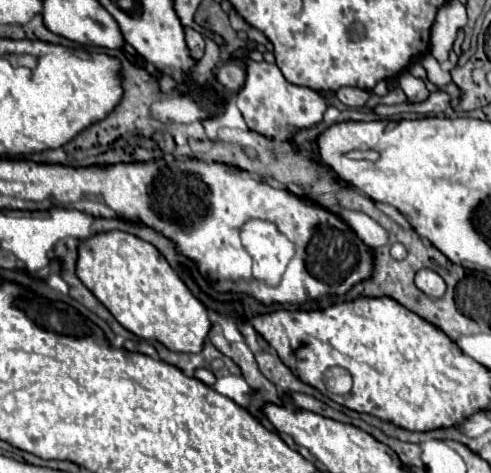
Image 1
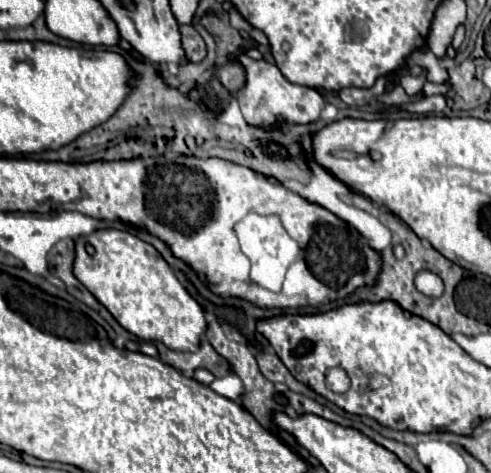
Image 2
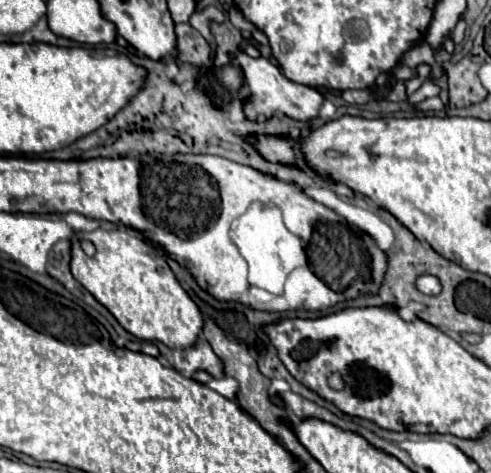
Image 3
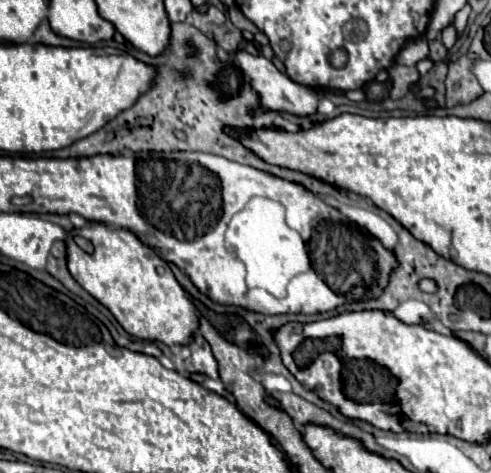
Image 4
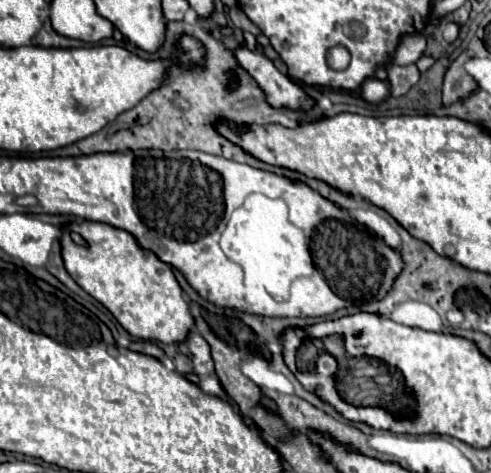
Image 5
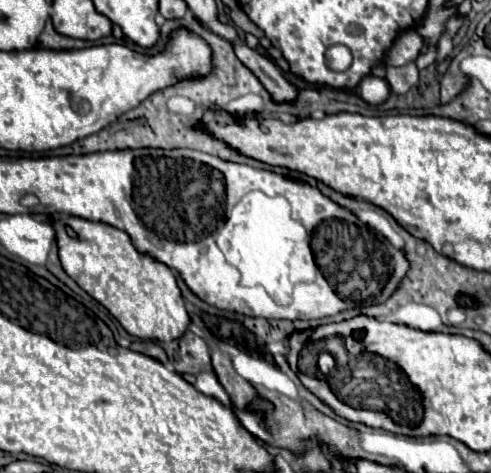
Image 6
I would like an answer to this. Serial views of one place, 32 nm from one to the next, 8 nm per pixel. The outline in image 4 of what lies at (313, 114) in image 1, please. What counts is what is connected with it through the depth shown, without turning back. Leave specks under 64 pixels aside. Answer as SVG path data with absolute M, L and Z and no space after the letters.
M238 50L234 58L236 58L238 68L244 72L244 76L248 78L248 82L252 84L252 88L260 92L264 108L268 108L268 110L282 110L282 112L290 112L290 114L296 114L296 116L308 116L308 114L316 112L316 108L318 108L318 96L308 86L292 82L286 74L282 74L262 54L254 56L254 54L246 52L246 50Z

